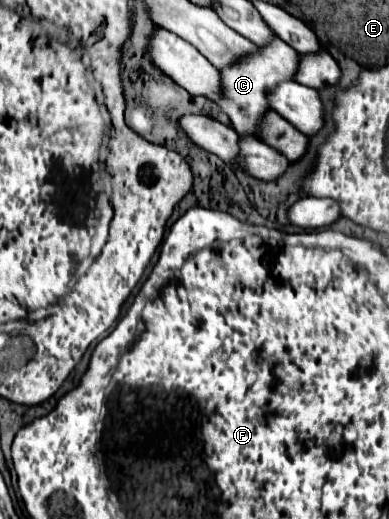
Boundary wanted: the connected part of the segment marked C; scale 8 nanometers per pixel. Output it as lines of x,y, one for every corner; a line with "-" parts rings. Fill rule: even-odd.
273,37
265,47
257,47
253,55
245,55
245,59
237,59
237,63
229,63
229,67
221,67
221,95
213,99
213,103
229,115
233,129
239,135
257,135
257,121
265,111
269,111
269,105
265,101
265,89
279,83
279,81
291,81
293,73
297,69
297,51
289,47
279,37

